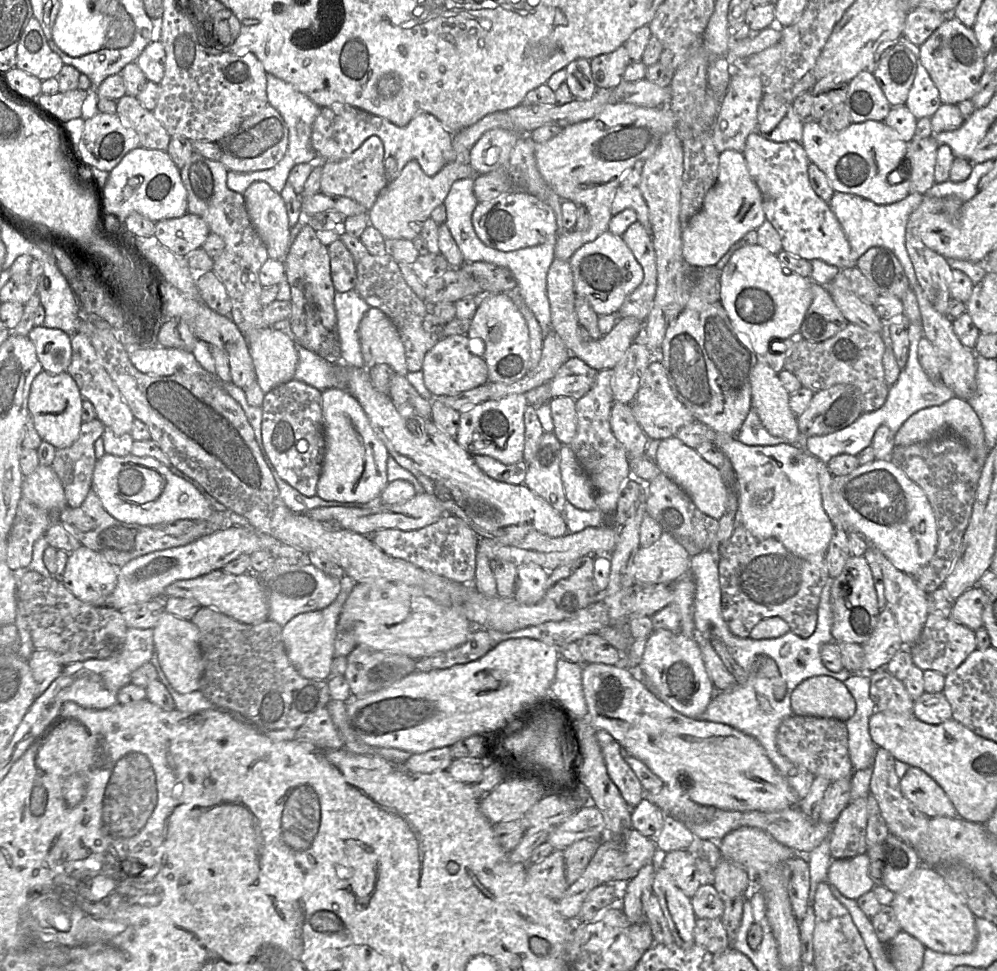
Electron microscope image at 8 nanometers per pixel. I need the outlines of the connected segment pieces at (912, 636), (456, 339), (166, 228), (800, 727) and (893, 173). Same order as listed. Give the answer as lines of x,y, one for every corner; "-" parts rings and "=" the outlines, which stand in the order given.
873,549
883,574
886,607
895,617
903,647
909,648
918,641
929,614
928,594
917,587
912,576
899,571
883,553
=
452,335
447,337
442,337
425,355
424,362
422,366
422,372
423,372
423,378
424,378
424,384
427,387
427,389
432,393
434,397
445,397
445,396
452,396
456,395
458,393
473,389
475,387
478,387
480,385
486,384
488,382
488,367
487,364
483,358
483,356
478,356
472,352
470,349
470,343
471,340
467,335
=
186,213
180,218
160,220
155,223
154,236
178,256
202,248
210,229
198,215
=
792,714
778,728
776,743
780,753
792,763
808,770
815,777
825,777
831,782
851,780
853,767
848,751
848,730
845,722
813,716
=
813,119
803,122
801,142
809,162
814,163
828,178
835,192
851,193
876,204
892,204
909,193
909,174
901,175
901,158
908,143
901,140
896,130
883,121
868,120
851,123
840,132
827,132

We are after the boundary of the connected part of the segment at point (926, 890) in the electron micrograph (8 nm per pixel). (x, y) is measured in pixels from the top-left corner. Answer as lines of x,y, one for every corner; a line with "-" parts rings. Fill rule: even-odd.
920,864
904,887
895,893
890,906
894,909
901,929
918,939
926,948
940,953
960,955
971,953
977,945
976,917
933,867

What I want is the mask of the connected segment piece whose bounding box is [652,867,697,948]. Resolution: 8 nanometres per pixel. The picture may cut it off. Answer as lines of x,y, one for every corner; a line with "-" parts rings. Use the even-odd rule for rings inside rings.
657,867
654,874
652,891
659,901
674,942
682,948
689,948
695,944
693,930
697,918
691,899
660,867

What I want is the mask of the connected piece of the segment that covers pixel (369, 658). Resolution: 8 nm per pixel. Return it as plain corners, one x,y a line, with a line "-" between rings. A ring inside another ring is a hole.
357,645
347,656
344,673
352,696
386,688
416,671
416,660
395,653
374,651

